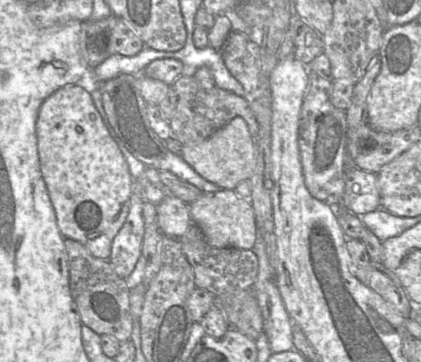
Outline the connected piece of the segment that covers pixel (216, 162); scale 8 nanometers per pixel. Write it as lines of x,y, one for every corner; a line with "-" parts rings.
235,117
210,137
194,145
182,145
181,156
201,177
214,183
222,189
232,189
243,180
248,180
256,164
256,146
248,131
247,124
241,117

